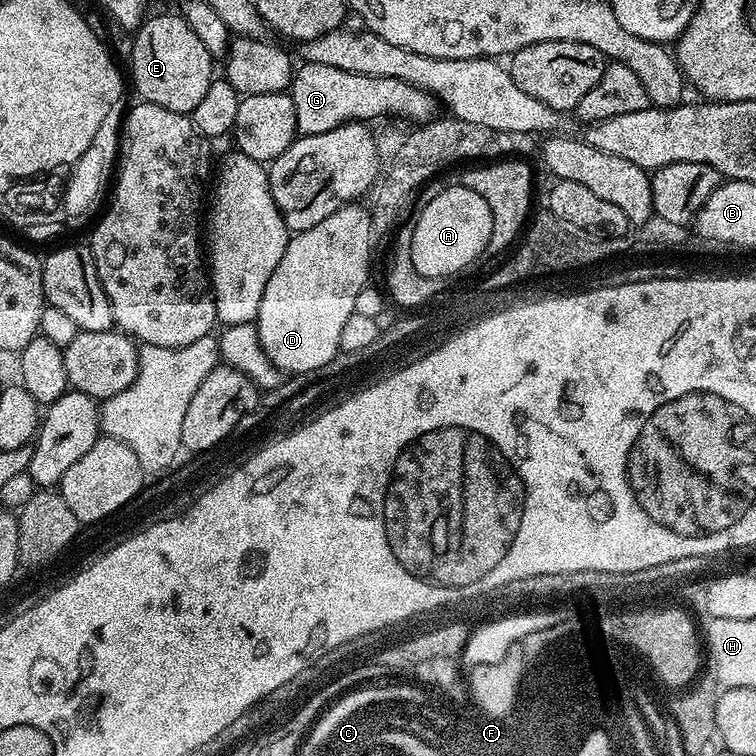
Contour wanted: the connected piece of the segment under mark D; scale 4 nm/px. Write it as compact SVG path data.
M360 202L342 205L334 210L334 214L330 214L330 218L322 218L318 226L310 226L310 230L297 232L289 239L286 254L282 254L282 262L278 262L274 274L270 274L270 282L266 282L266 290L254 321L262 350L266 350L266 358L274 362L281 374L313 372L336 357L340 351L342 326L346 326L346 318L350 318L354 312L358 290L369 283L368 263L372 256L374 249L370 246L370 216L367 207Z

